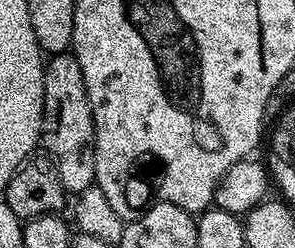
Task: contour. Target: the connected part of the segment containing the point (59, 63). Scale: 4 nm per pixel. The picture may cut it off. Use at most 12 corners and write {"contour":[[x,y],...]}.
{"contour":[[70,52],[43,66],[46,152],[64,190],[95,184],[95,124]]}

